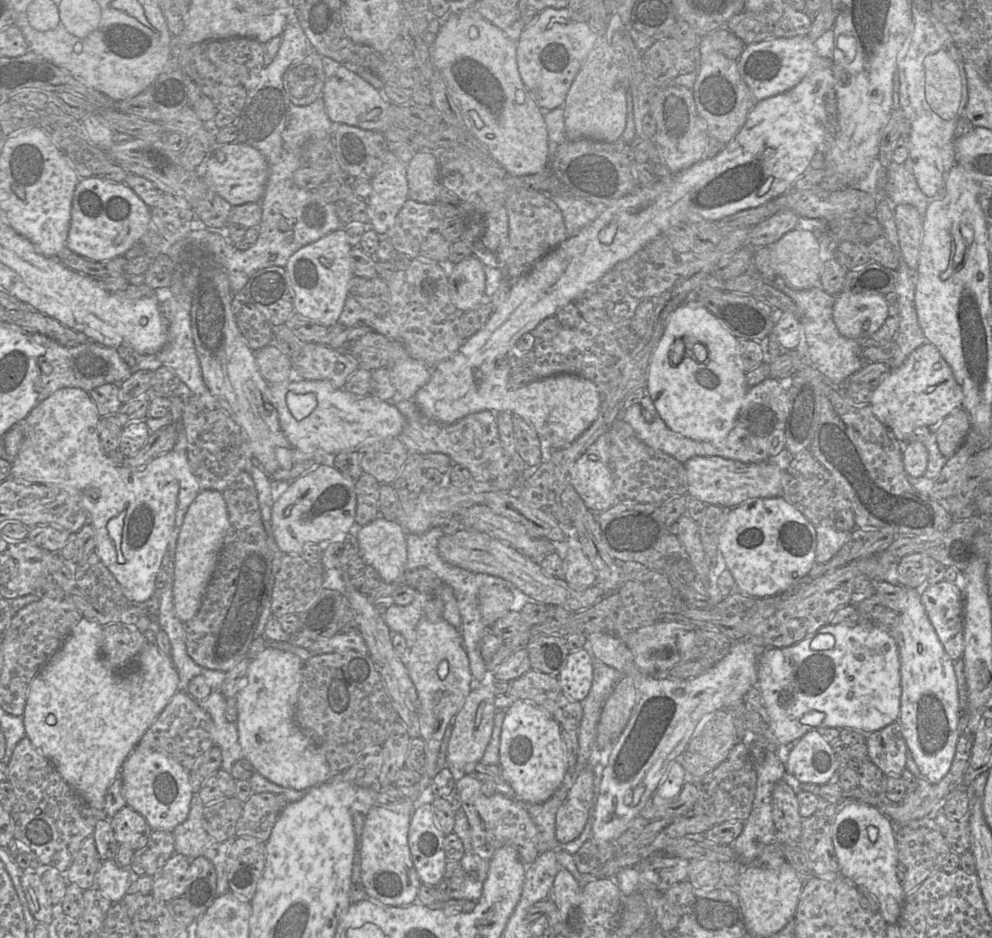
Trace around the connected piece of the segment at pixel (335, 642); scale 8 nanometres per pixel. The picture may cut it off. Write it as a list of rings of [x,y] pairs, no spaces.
[[[338,633],[329,639],[311,645],[308,649],[293,646],[288,642],[267,641],[268,646],[297,655],[303,662],[312,656],[327,653],[343,653],[355,650],[369,656],[369,649],[361,633]]]

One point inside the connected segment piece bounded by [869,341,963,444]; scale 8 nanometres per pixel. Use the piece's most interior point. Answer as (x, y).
(921, 392)

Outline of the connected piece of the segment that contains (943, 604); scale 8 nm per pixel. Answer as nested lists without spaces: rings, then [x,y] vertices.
[[[960,582],[926,584],[921,601],[944,650],[952,660],[964,652],[964,593]]]

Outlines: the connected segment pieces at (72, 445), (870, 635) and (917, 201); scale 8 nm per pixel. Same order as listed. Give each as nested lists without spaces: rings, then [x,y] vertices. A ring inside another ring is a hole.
[[[73,387],[56,390],[37,404],[24,419],[24,440],[18,455],[11,460],[18,477],[14,480],[78,491],[88,514],[88,523],[94,528],[95,551],[99,558],[118,581],[128,600],[131,603],[143,603],[150,599],[156,589],[156,576],[175,524],[179,482],[173,473],[171,451],[136,468],[115,464],[101,447],[100,418],[87,391]],[[113,518],[123,519],[123,528],[120,533],[111,536],[107,524]]]
[[[824,625],[791,646],[763,650],[757,672],[757,686],[780,747],[790,747],[811,730],[835,727],[874,732],[899,720],[898,644],[877,625]]]
[[[891,163],[885,169],[883,186],[873,195],[875,199],[891,200],[893,206],[909,204],[923,216],[929,204],[927,198],[919,189],[912,173],[905,164]]]

